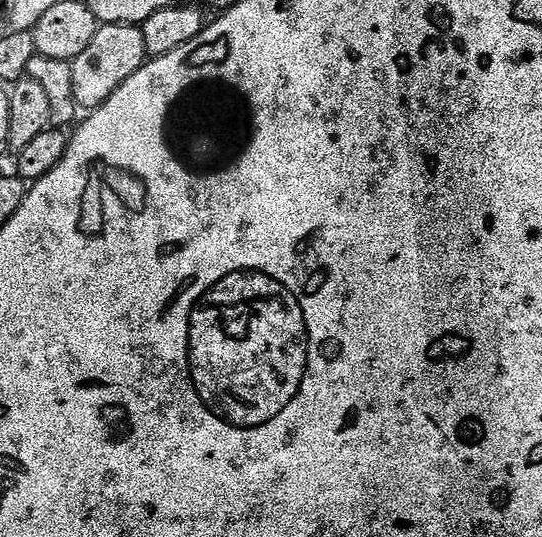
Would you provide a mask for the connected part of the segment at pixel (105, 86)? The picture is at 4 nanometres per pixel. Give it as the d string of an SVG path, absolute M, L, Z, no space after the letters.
M101 24L95 38L87 42L87 50L71 62L71 78L75 81L75 98L82 109L92 110L107 102L131 74L147 62L147 42L143 42L140 27L135 24Z

